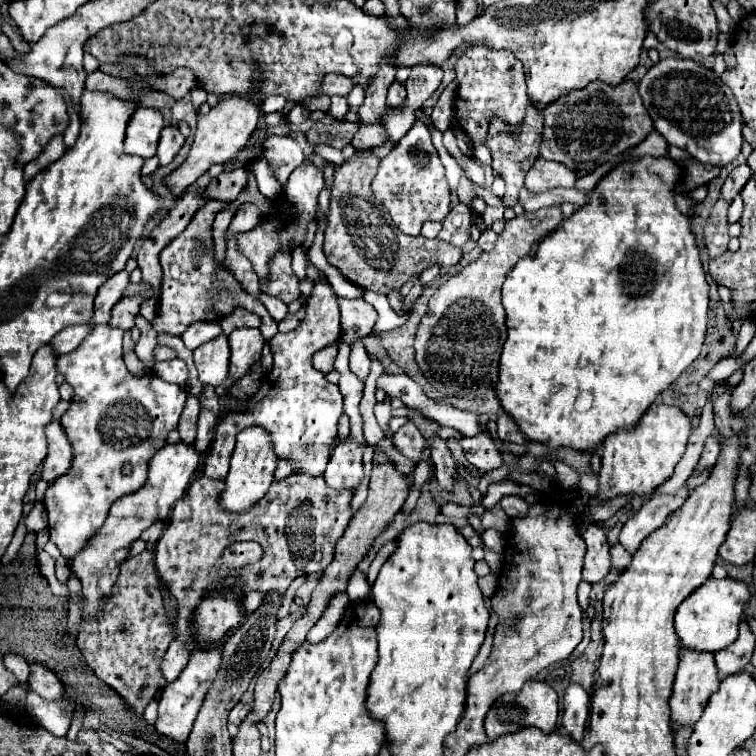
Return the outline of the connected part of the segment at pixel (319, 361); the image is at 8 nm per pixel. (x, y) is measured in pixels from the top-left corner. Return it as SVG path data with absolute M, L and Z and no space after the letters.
M337 342L319 350L319 354L315 354L315 368L319 368L321 372L331 372L333 370L333 362L335 362L335 356L337 356Z

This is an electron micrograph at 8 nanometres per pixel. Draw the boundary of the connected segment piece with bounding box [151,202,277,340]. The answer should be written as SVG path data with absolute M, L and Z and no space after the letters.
M207 202L189 222L189 226L171 240L159 260L163 266L163 280L161 280L161 298L159 298L159 312L151 320L151 326L157 334L171 334L181 336L191 322L197 320L219 320L229 314L235 306L241 306L249 312L261 316L265 324L265 340L271 340L277 332L277 322L271 318L267 308L253 296L245 294L239 282L225 270L221 264L213 260L213 240L211 240L211 224L219 210L223 210L223 202Z

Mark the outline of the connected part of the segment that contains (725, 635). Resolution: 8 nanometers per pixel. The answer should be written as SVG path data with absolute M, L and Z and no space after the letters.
M709 576L691 596L687 596L675 614L675 632L683 648L717 652L727 648L737 638L737 626L743 620L743 608L749 602L751 592L743 580L713 578Z

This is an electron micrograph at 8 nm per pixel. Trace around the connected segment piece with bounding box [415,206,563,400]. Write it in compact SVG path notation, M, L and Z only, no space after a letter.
M557 206L525 212L505 224L491 252L483 252L459 274L437 288L429 300L429 310L421 318L415 338L415 358L431 386L443 396L465 400L481 398L495 388L499 378L499 358L505 344L505 310L501 306L501 284L517 260L529 254L531 246L549 236L563 220Z

